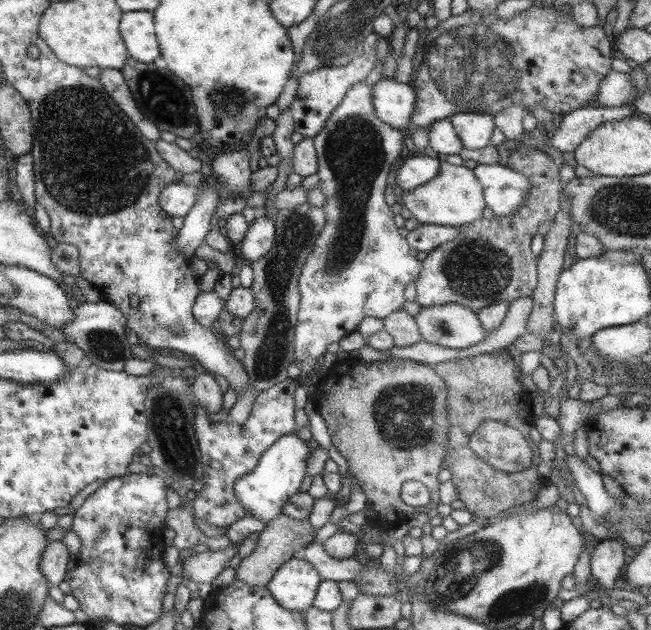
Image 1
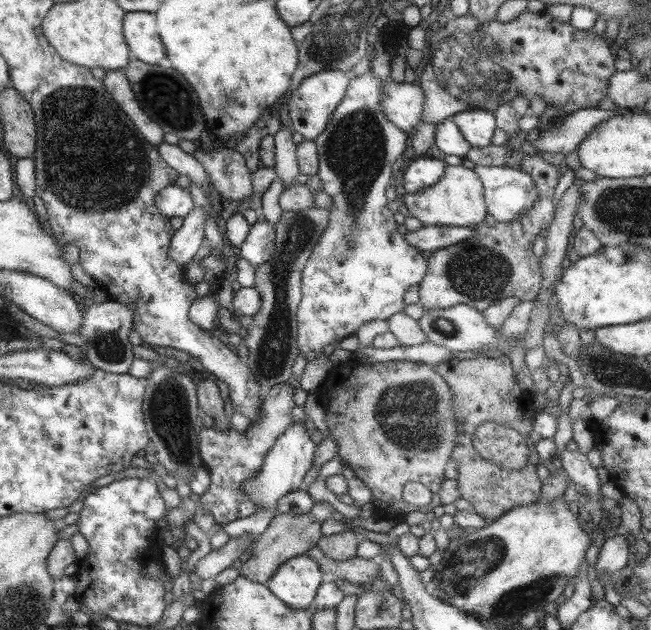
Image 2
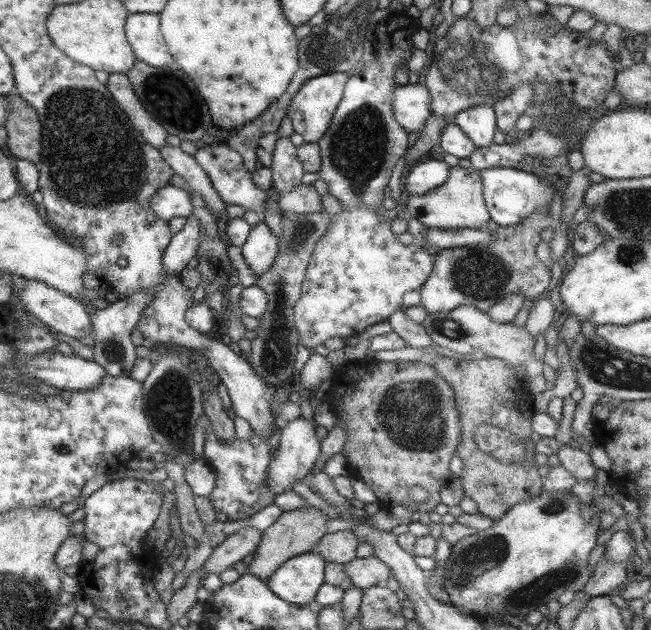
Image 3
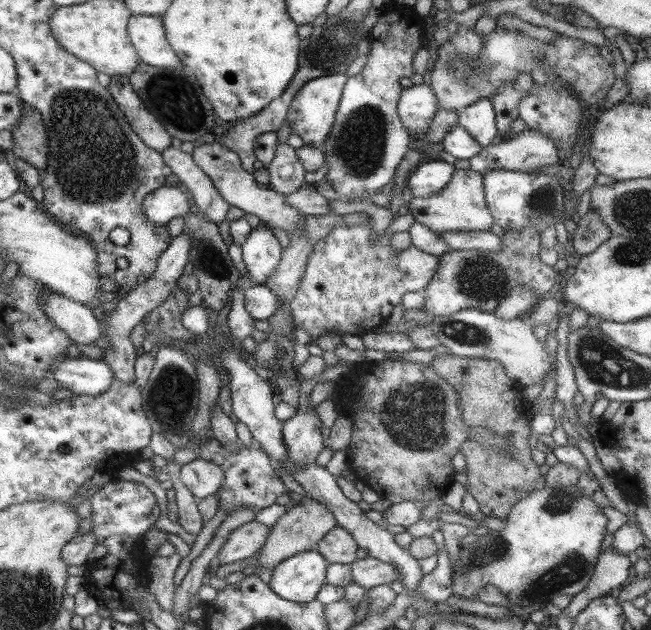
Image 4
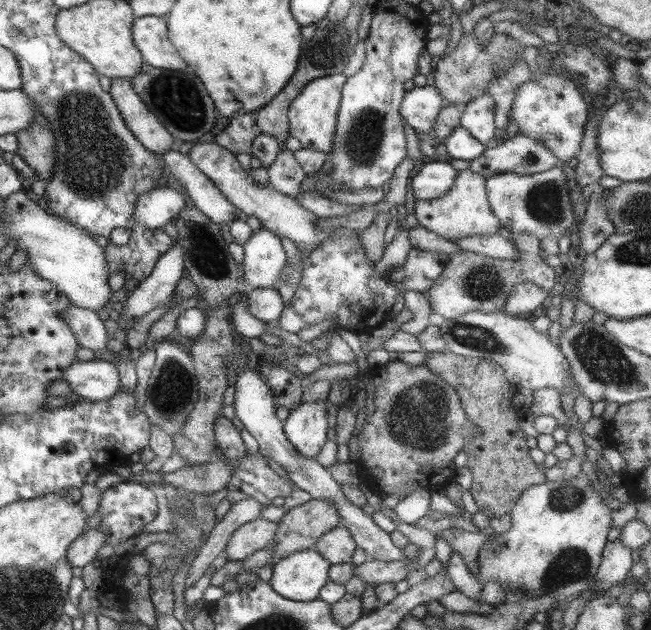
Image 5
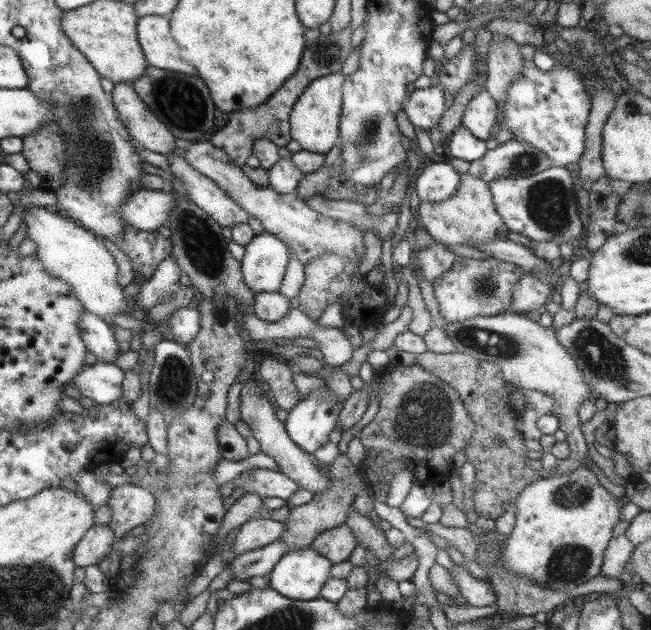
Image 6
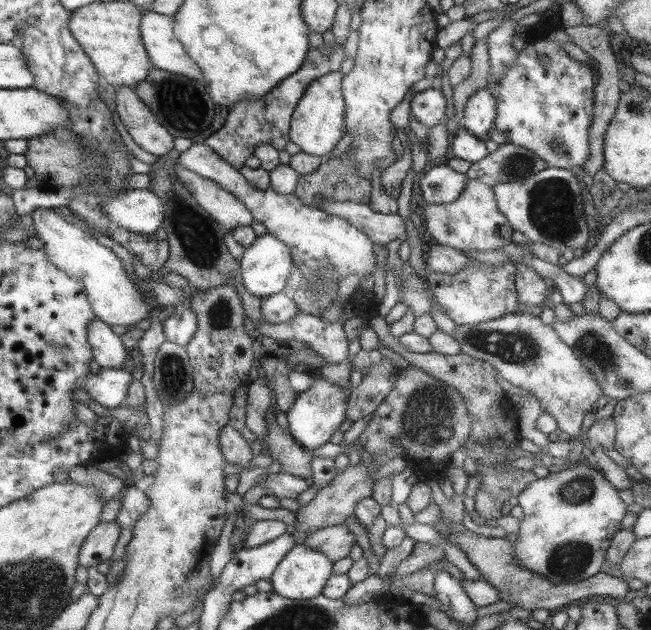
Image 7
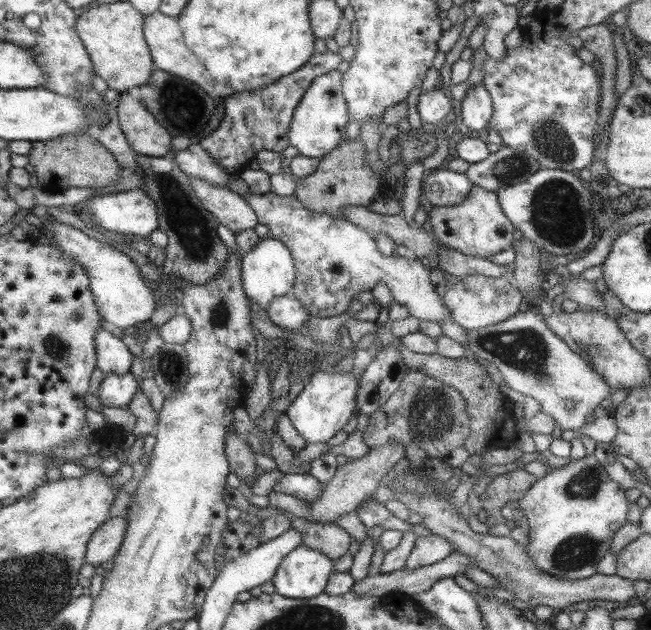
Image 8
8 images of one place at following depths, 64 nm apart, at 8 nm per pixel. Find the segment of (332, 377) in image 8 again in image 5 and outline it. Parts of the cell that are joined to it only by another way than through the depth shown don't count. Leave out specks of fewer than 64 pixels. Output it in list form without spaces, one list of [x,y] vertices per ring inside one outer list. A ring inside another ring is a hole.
[[[319,398],[318,403],[299,403],[282,422],[283,433],[289,445],[303,458],[315,459],[325,445],[328,427],[325,403],[325,398]]]

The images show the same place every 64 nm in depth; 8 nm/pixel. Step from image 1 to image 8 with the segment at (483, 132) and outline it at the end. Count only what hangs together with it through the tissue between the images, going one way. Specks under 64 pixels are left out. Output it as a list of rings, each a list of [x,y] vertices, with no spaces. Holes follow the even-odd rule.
[[[475,85],[467,89],[465,99],[460,103],[462,124],[477,135],[479,130],[488,126],[492,115],[492,103],[489,94],[482,85]]]

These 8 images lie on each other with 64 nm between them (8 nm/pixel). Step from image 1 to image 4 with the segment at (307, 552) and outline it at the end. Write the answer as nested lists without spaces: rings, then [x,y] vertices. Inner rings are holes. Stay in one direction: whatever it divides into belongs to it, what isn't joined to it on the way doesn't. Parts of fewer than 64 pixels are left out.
[[[369,558],[351,562],[349,571],[351,572],[352,582],[367,590],[379,584],[389,584],[392,580],[397,579],[397,571],[391,564],[386,564]]]

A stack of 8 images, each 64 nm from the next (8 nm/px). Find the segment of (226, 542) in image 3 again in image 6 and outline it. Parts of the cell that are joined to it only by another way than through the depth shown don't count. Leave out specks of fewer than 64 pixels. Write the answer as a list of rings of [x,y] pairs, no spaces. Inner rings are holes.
[[[253,517],[240,525],[233,540],[231,552],[239,556],[278,540],[282,523],[276,520]]]

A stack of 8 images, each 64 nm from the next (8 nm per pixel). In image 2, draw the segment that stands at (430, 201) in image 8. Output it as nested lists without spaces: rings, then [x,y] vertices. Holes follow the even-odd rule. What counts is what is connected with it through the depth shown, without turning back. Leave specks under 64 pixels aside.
[[[433,157],[412,158],[405,163],[401,182],[405,192],[414,193],[431,186],[442,174],[446,164]]]

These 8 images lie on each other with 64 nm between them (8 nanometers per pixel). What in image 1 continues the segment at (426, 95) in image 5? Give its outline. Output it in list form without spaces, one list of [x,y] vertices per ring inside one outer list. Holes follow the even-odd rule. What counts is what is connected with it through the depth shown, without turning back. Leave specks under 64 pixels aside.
[[[380,79],[373,84],[373,112],[383,123],[395,130],[408,130],[409,115],[415,104],[415,93],[406,84]]]

